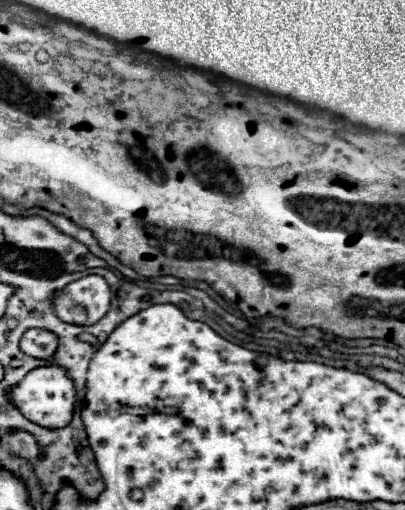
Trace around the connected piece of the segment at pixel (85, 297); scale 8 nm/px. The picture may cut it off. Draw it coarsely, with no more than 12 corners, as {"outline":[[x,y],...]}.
{"outline":[[102,276],[70,282],[54,300],[56,316],[70,320],[70,304],[88,310],[87,325],[110,308],[112,293]]}

